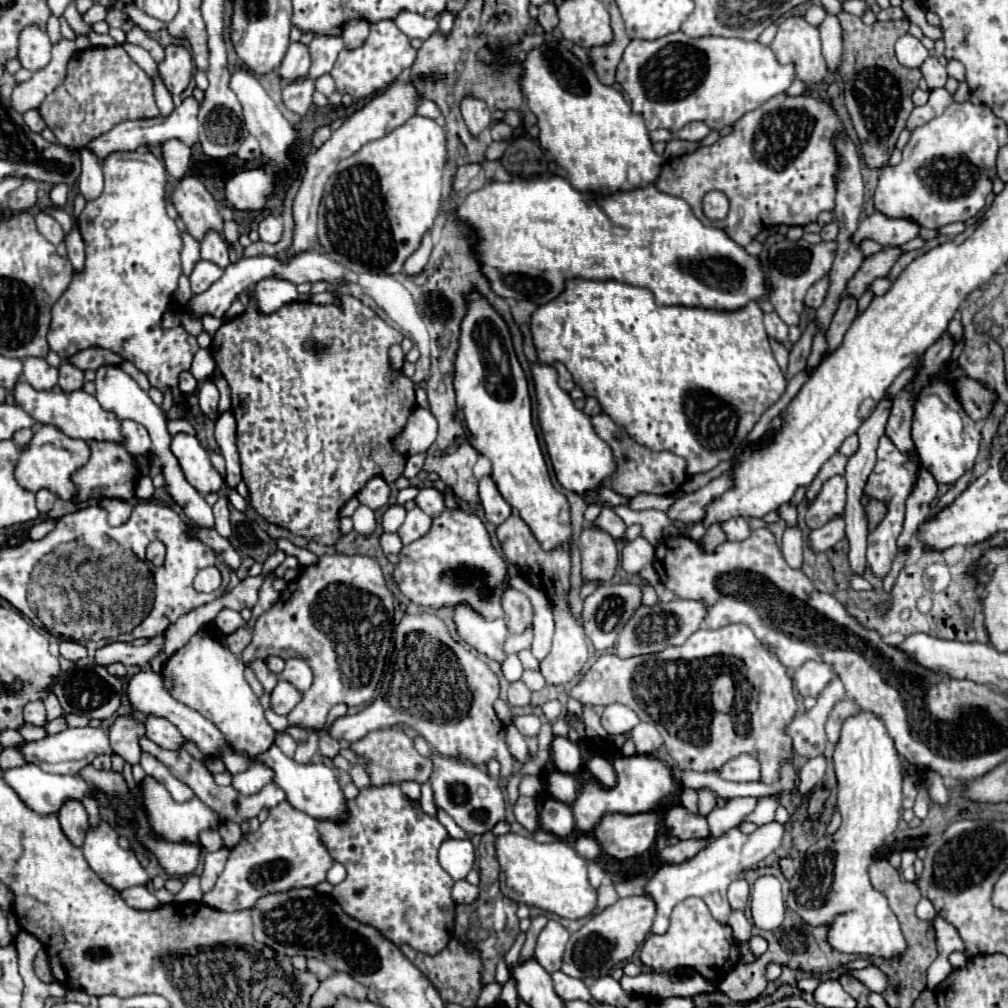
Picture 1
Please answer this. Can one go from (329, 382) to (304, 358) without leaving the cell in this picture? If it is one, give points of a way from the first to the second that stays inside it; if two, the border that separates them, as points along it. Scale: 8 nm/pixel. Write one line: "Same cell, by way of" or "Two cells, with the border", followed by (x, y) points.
Same cell, by way of (314, 372)

